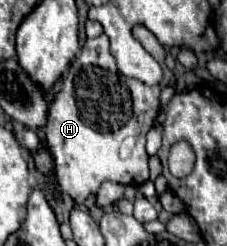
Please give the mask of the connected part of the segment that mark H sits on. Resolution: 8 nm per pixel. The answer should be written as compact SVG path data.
M134 27L132 33L164 69L162 83L147 86L136 79L122 77L110 53L110 39L100 35L86 39L50 109L46 139L56 163L54 175L60 189L80 207L84 207L84 201L94 195L104 181L132 187L148 181L146 131L158 114L160 89L174 83L174 73L164 65L164 47L146 27Z

